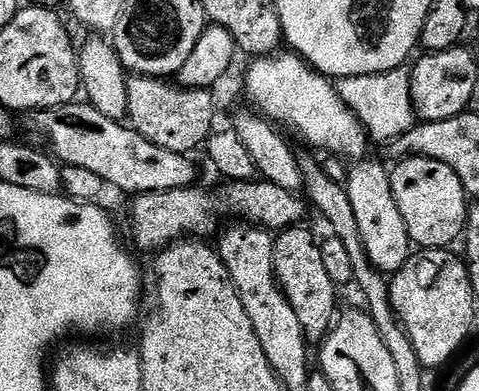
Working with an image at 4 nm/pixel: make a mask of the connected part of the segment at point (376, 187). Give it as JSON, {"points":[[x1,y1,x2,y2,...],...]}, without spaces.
{"points":[[362,162,348,174,348,189,352,208,361,226,362,243,375,267,389,272,397,272,408,261,412,253,410,233,405,218,394,198,394,188,390,183,391,171,385,170,378,162]]}

